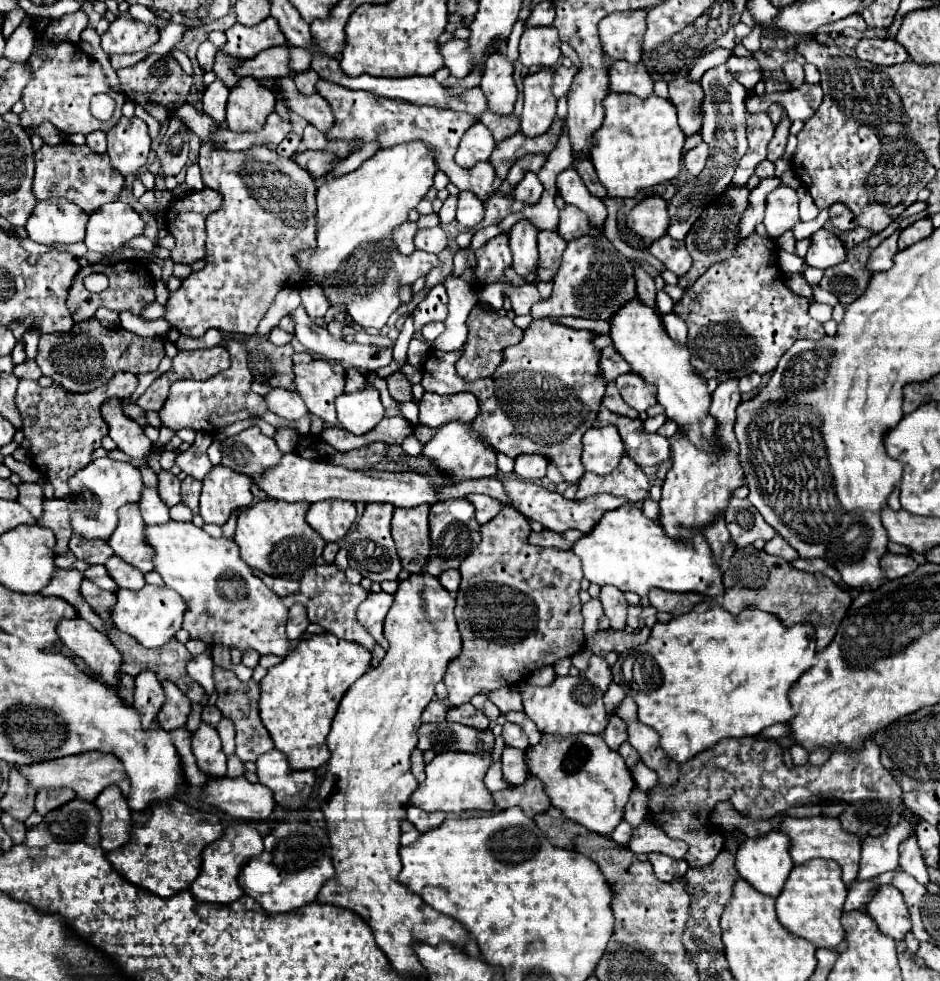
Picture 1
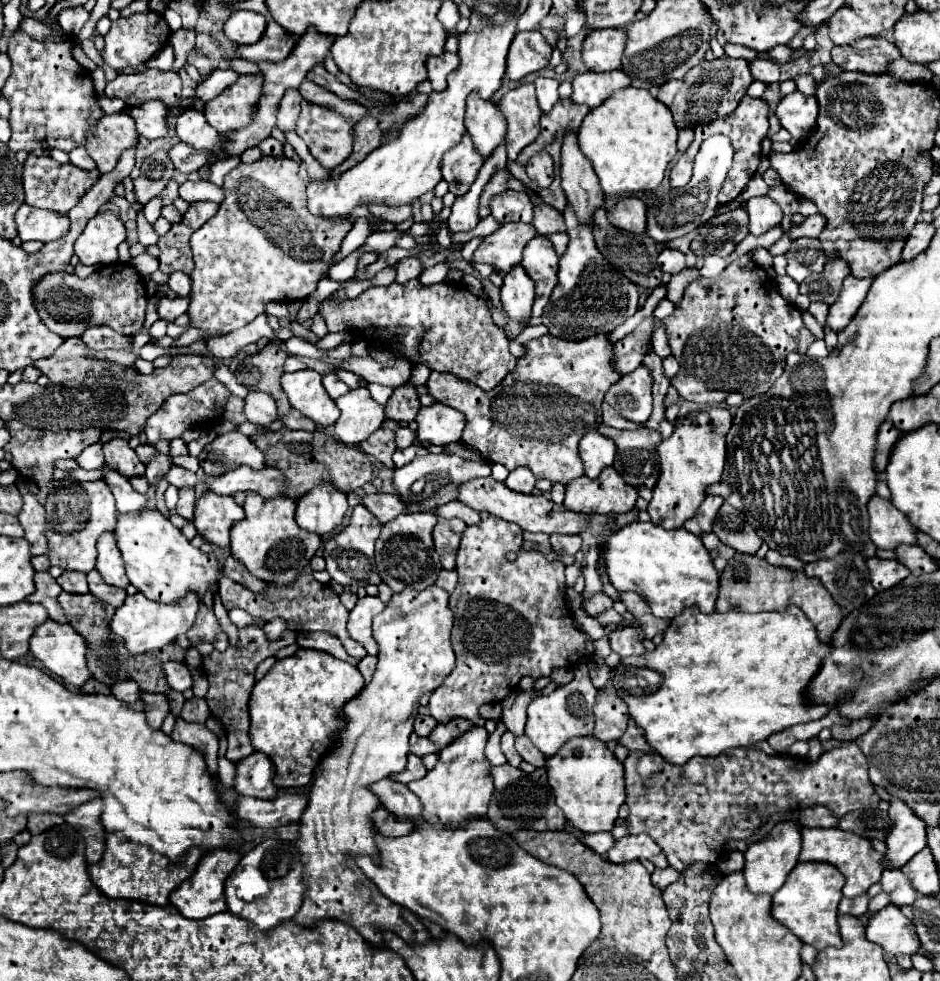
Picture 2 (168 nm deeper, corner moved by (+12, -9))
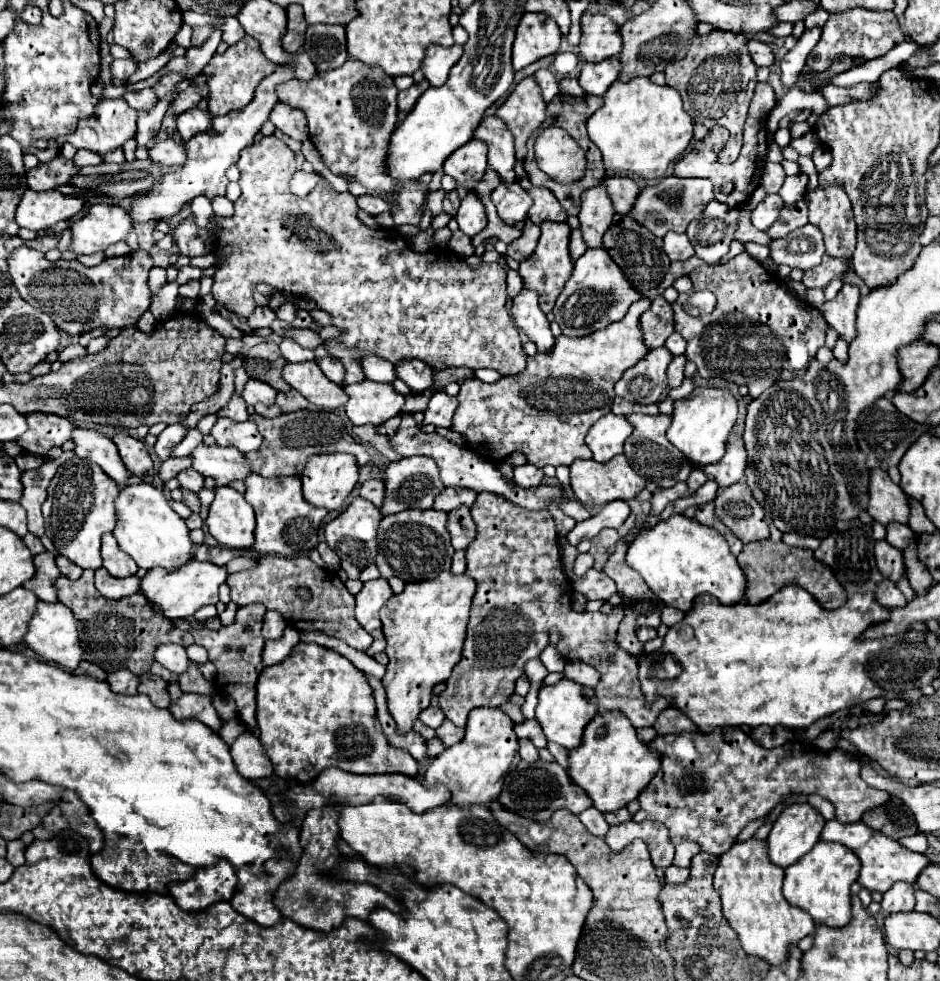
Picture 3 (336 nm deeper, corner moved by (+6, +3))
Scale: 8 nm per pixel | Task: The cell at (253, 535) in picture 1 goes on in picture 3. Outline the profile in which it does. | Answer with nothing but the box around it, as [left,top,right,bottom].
[246,474,328,558]

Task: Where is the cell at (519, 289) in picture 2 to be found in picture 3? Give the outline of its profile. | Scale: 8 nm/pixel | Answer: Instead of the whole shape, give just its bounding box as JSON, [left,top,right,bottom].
[512,288,554,352]

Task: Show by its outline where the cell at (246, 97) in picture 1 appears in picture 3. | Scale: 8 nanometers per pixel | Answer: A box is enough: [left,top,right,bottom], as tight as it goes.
[202,36,276,116]

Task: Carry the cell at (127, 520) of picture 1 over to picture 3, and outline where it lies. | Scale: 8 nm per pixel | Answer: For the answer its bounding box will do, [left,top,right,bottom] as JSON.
[102,534,138,578]

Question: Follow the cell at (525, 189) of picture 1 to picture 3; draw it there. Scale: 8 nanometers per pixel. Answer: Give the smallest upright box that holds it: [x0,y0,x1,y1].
[492,182,532,226]

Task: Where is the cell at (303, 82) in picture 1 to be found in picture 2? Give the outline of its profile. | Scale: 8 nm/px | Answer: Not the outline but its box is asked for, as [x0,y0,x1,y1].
[276,88,302,130]

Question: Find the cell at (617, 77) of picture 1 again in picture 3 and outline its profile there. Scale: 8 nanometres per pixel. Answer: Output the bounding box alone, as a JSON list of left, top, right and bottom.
[580,58,620,96]

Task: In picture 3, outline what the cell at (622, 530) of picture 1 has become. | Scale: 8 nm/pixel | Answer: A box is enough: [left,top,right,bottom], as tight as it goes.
[626,516,746,612]

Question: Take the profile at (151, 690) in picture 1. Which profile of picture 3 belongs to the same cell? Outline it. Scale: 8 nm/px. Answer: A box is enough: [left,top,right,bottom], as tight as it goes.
[108,670,138,694]

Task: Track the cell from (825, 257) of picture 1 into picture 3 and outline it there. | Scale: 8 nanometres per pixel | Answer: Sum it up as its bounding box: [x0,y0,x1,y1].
[770,224,824,268]

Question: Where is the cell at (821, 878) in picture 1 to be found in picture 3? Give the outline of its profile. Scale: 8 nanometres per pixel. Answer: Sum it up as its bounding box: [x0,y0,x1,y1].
[784,842,860,928]

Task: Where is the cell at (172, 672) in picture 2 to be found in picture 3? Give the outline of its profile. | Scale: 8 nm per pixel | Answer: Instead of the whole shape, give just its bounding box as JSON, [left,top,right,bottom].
[154,644,190,674]

